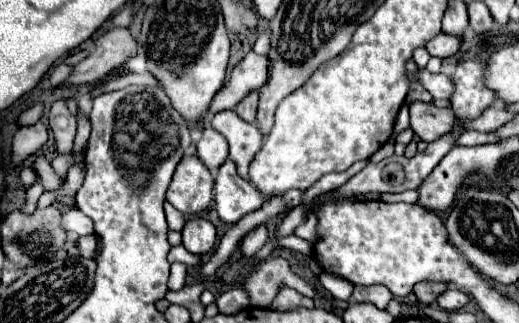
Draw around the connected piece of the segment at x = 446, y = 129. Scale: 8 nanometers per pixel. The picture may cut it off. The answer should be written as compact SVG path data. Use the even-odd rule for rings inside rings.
M413 102L409 106L409 118L411 130L423 142L439 140L441 136L453 132L453 126L457 124L453 108L435 108L423 102Z

